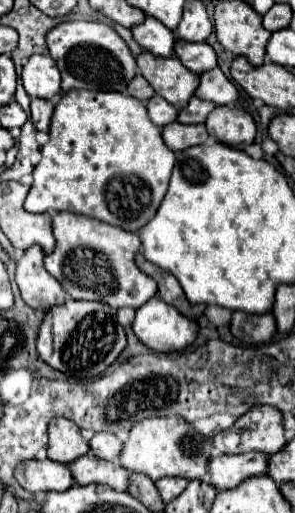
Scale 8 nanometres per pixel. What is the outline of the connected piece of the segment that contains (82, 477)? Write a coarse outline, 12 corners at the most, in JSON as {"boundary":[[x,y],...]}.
{"boundary":[[98,457],[70,463],[78,485],[128,491],[130,471]]}

